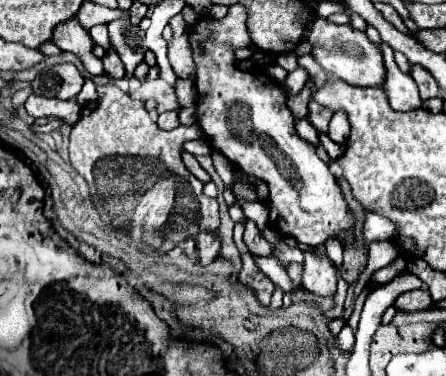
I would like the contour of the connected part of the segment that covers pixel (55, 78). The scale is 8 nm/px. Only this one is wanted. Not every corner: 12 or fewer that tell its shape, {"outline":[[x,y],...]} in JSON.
{"outline":[[73,64],[49,66],[33,94],[75,98],[83,78]]}

